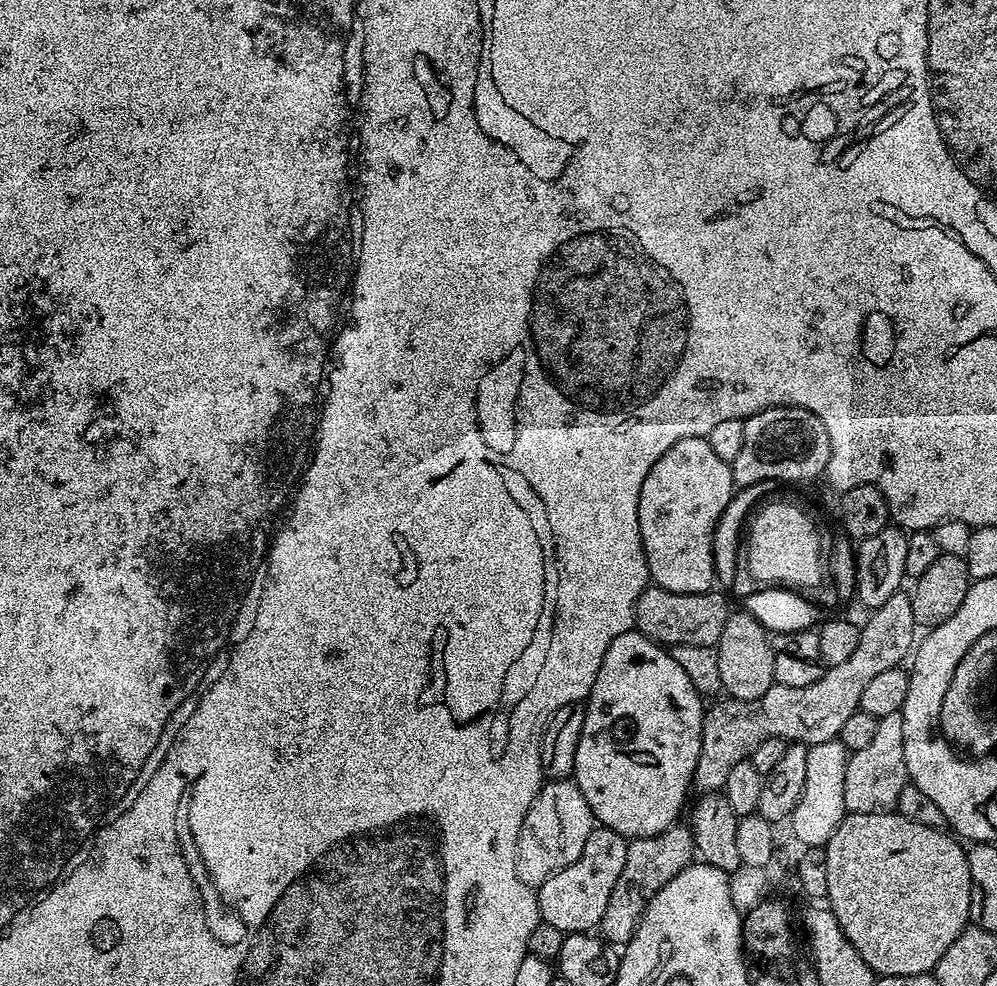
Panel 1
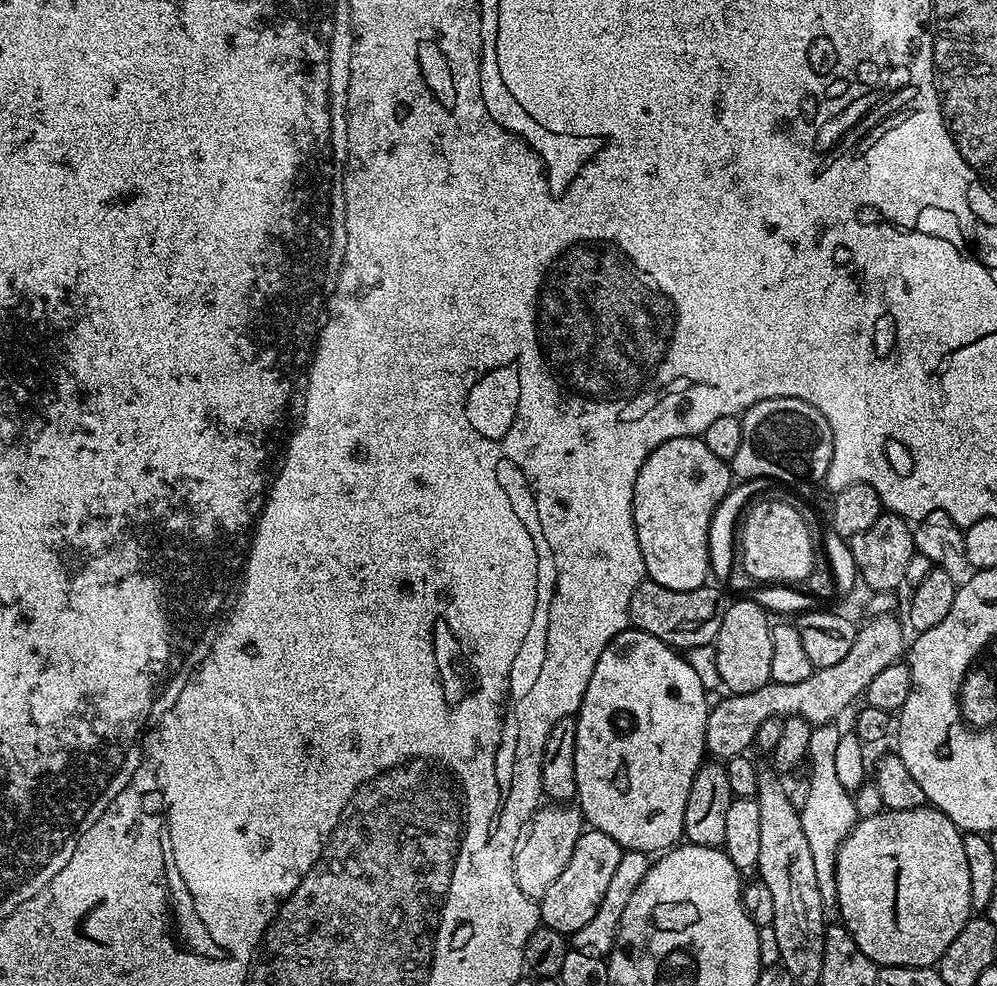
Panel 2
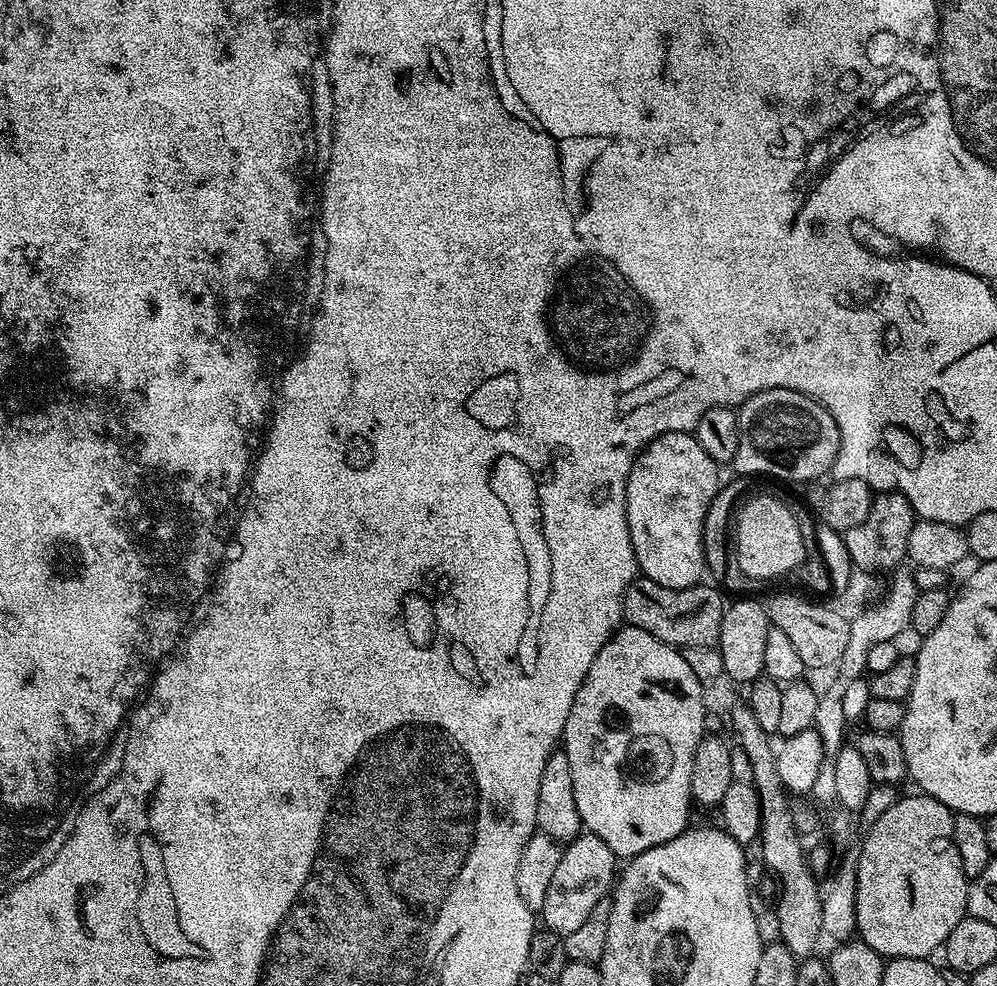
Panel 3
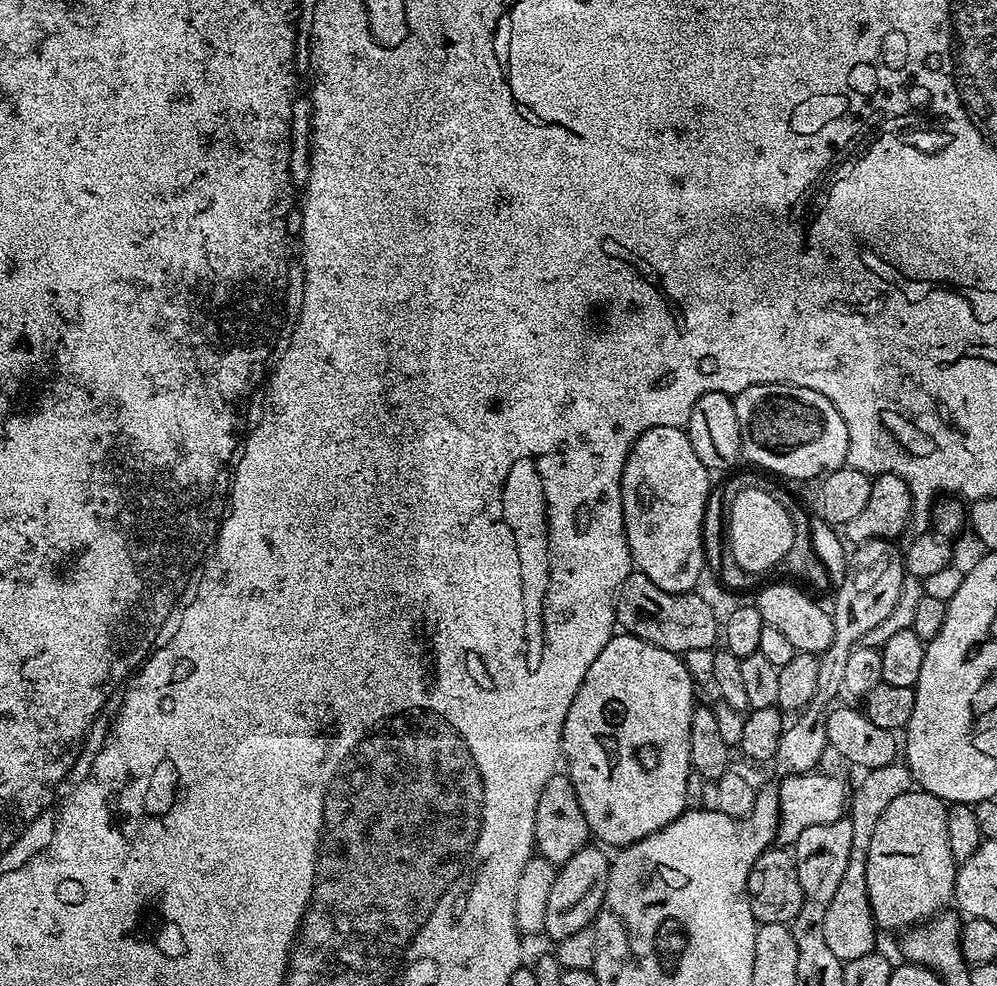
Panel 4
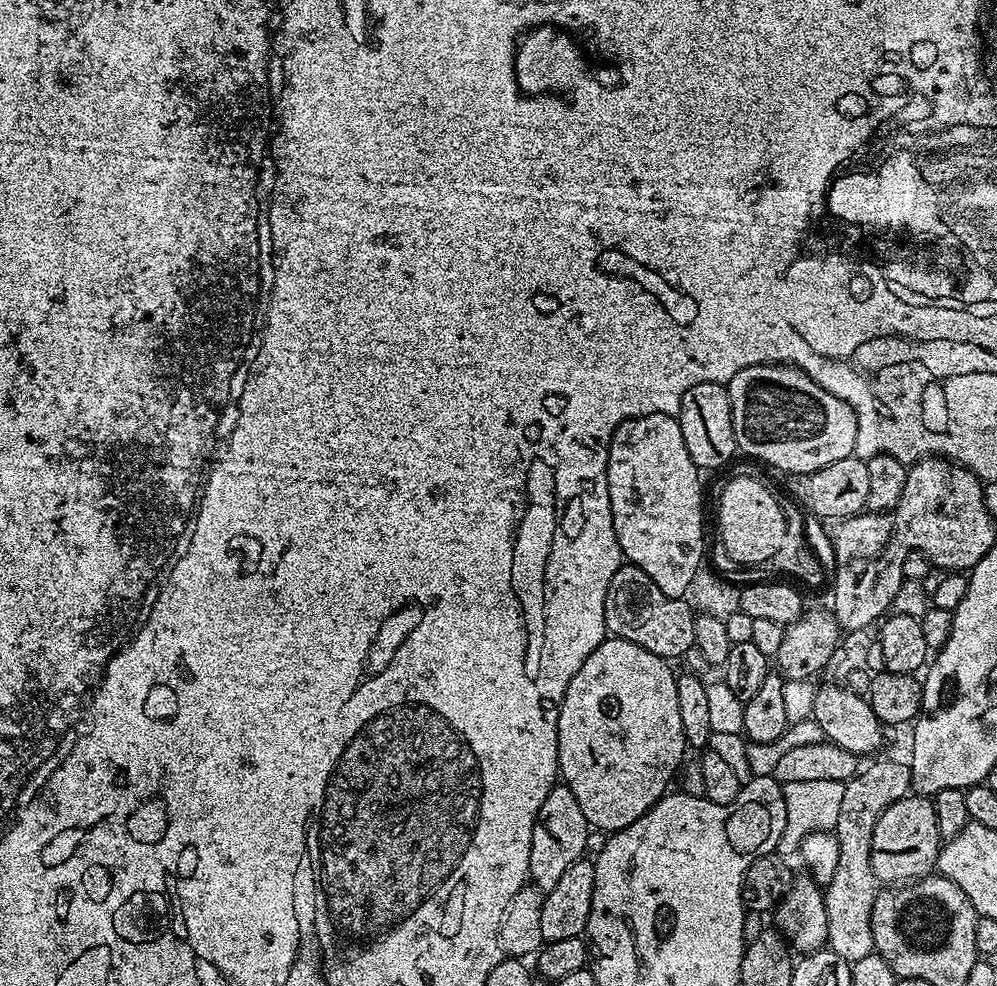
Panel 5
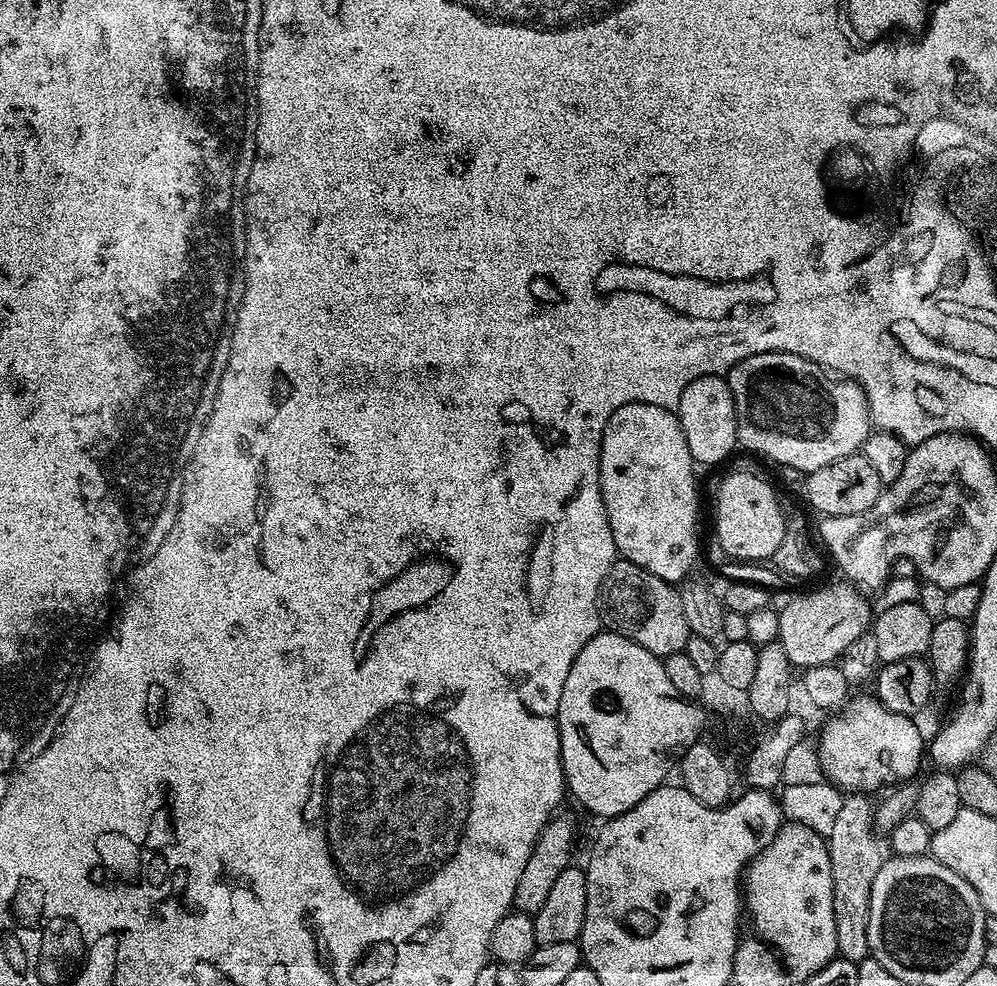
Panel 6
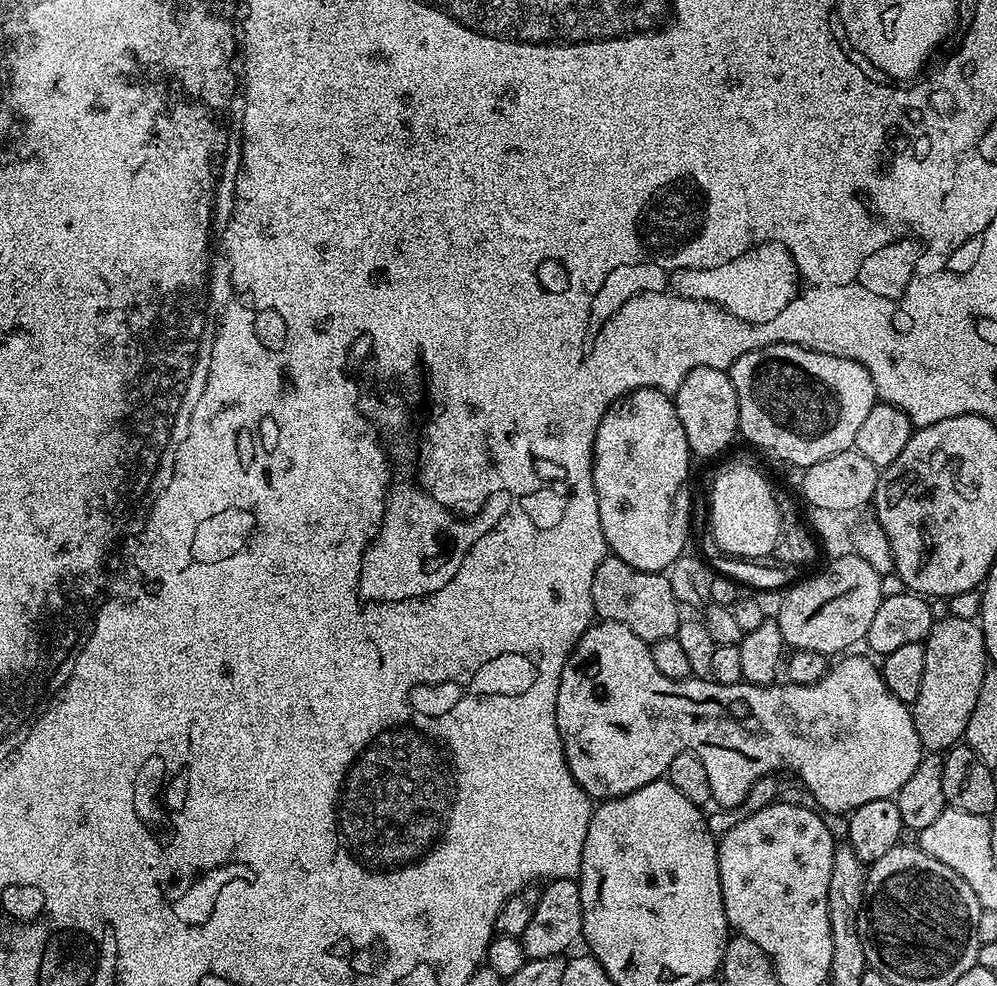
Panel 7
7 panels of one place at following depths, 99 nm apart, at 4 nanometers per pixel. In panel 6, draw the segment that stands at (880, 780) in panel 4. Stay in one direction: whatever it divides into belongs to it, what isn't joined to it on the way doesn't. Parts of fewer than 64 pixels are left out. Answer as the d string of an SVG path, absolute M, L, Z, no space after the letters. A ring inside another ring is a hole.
M848 794L843 797L841 810L835 819L834 830L826 837L828 853L830 854L830 866L834 878L834 930L838 934L837 953L843 959L853 962L869 959L868 951L868 903L870 902L870 886L878 874L882 863L880 848L876 845L878 839L874 831L874 804L867 795Z

